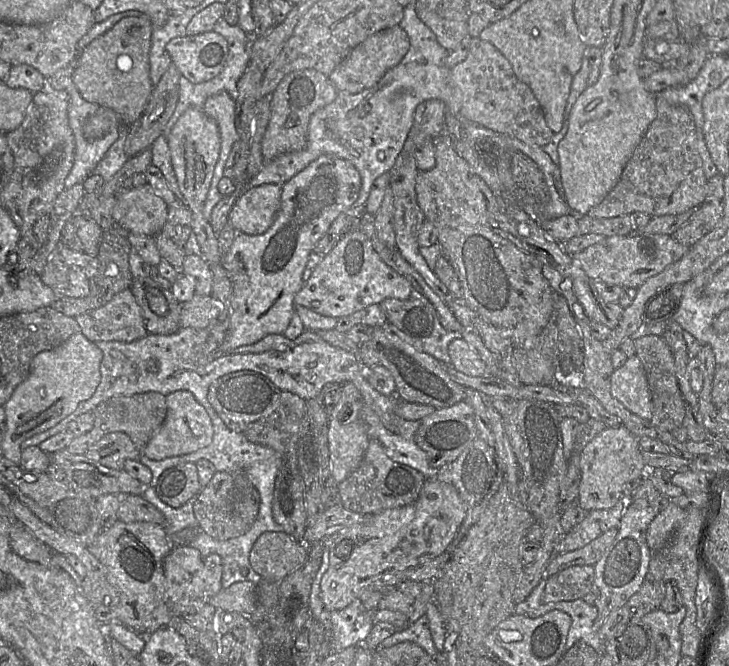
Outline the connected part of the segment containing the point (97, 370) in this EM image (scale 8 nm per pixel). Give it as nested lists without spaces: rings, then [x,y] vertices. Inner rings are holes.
[[[82,332],[54,349],[40,352],[32,361],[29,376],[9,403],[10,420],[1,443],[2,454],[20,464],[27,439],[53,428],[72,414],[80,403],[90,399],[101,382],[102,360],[103,351]]]

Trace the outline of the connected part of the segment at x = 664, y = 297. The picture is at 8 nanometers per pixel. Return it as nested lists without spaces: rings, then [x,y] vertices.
[[[682,283],[672,284],[659,290],[645,304],[642,320],[645,325],[654,325],[671,320],[677,311],[683,292]]]

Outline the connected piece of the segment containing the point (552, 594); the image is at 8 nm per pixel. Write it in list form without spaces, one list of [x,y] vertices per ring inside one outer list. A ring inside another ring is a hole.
[[[592,565],[565,568],[546,579],[542,604],[574,601],[594,591],[595,570]]]

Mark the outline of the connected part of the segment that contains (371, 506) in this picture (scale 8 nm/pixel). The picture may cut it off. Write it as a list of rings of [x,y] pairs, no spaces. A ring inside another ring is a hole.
[[[371,438],[361,464],[340,484],[338,492],[341,505],[362,515],[402,507],[414,502],[427,478],[419,471],[393,461],[377,438]]]

